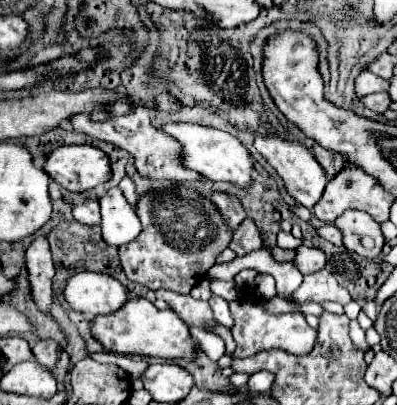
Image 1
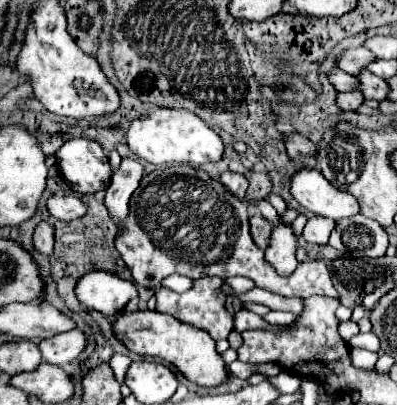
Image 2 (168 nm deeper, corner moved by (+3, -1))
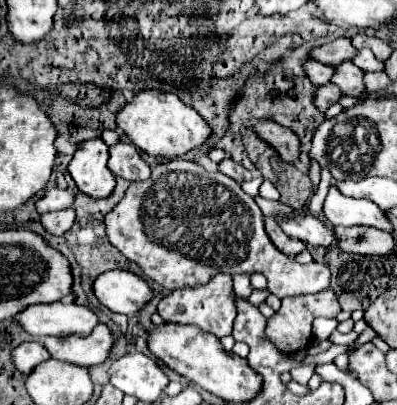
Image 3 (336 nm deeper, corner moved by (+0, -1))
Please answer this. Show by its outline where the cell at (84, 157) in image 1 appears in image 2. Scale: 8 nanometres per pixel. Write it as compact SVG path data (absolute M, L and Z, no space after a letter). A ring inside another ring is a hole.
M71 139L55 153L55 159L65 181L81 195L103 191L111 181L109 159L97 141Z

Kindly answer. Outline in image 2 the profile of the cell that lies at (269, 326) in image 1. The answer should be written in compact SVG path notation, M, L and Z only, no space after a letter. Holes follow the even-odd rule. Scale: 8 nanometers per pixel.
M241 309L239 313L235 313L235 331L245 331L245 329L283 329L283 327L275 327L275 325L267 325L259 315L255 315L253 311Z

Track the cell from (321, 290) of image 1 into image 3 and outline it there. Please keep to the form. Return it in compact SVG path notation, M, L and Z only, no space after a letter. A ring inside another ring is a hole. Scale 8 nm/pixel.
M186 159L158 163L152 167L150 179L130 185L126 197L112 209L110 215L106 215L106 233L110 243L130 261L140 265L144 275L170 291L182 285L202 285L214 273L262 273L268 279L268 291L280 299L320 293L330 287L328 265L316 261L300 265L272 245L264 231L264 215L260 207L234 179L222 175L220 171L206 171L202 165Z

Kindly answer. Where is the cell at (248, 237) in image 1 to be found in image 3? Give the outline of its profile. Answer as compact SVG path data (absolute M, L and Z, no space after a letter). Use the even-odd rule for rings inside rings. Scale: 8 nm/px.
M266 217L266 219L264 219L264 225L266 225L266 233L268 233L270 241L272 241L284 255L294 257L294 255L298 255L300 251L306 249L306 243L302 243L302 241L298 241L298 239L290 239L290 237L278 227L278 223L276 223L272 217Z

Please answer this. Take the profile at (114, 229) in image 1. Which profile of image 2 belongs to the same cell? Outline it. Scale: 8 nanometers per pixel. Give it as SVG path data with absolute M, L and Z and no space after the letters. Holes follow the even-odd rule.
M123 157L119 169L113 173L111 183L105 191L105 205L115 221L125 219L129 213L129 197L139 187L143 177L143 165L131 157Z

